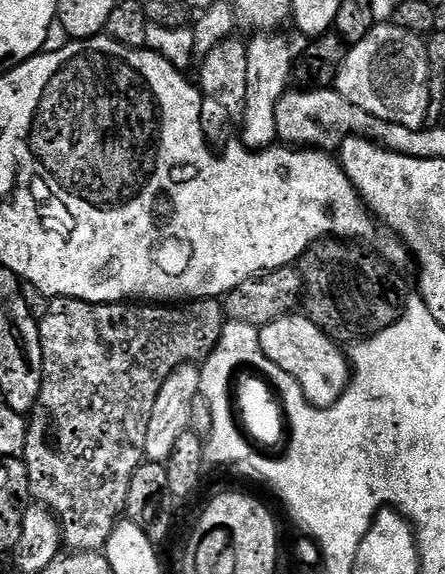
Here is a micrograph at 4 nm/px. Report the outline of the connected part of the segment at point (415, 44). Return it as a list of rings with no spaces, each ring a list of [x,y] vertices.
[[[379,23],[358,45],[346,52],[343,67],[337,72],[335,88],[355,107],[363,107],[371,115],[384,121],[390,121],[403,127],[420,129],[426,124],[425,116],[429,113],[429,47],[426,38],[420,33],[399,27],[392,23]]]

